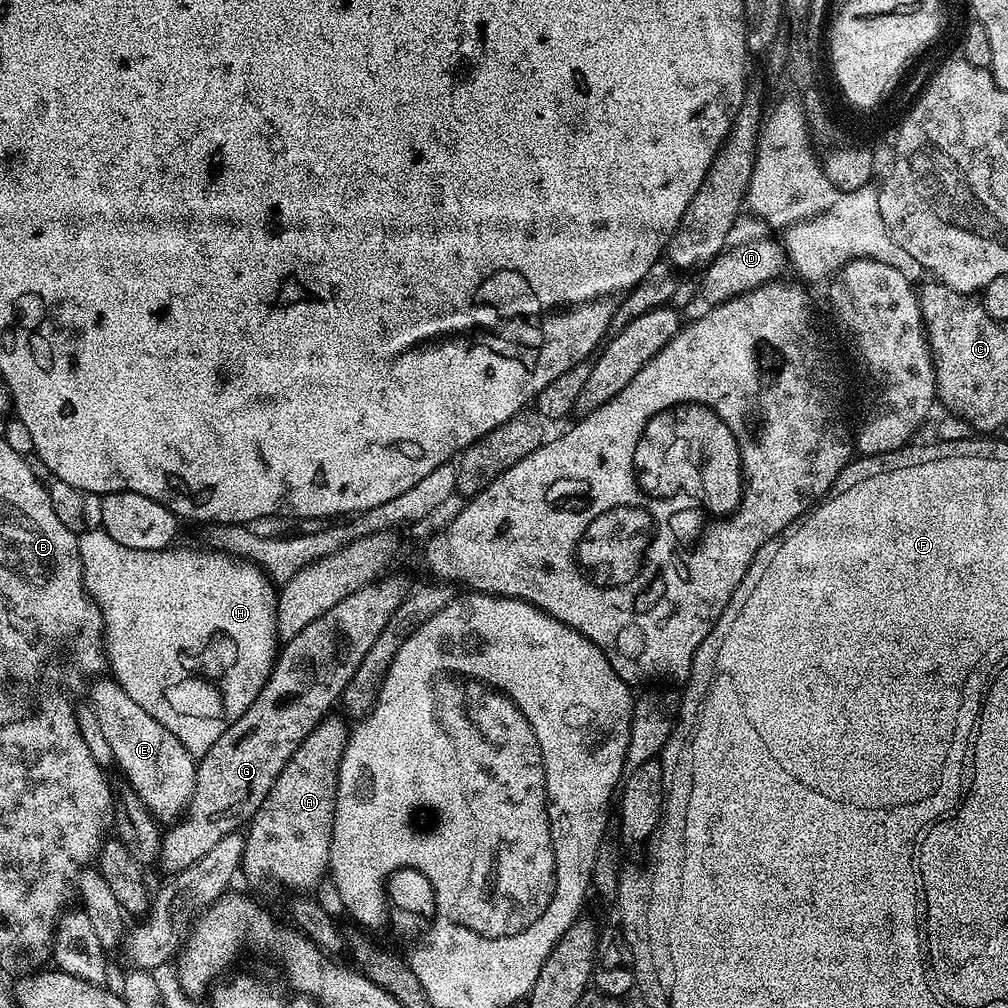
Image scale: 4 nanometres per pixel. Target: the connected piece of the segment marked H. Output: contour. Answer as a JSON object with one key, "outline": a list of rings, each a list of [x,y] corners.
{"outline":[[[102,530],[88,531],[81,531],[76,541],[80,555],[80,573],[84,579],[84,589],[100,610],[102,651],[106,657],[107,667],[110,669],[111,679],[120,684],[122,690],[126,690],[126,694],[130,698],[134,698],[134,702],[138,702],[138,706],[142,706],[142,710],[146,710],[146,714],[150,714],[150,718],[154,718],[170,734],[174,734],[174,738],[178,738],[178,742],[182,742],[182,746],[186,746],[186,750],[193,758],[205,756],[210,750],[210,746],[214,746],[214,742],[218,742],[218,738],[222,738],[222,734],[226,734],[229,726],[238,718],[242,718],[242,714],[248,709],[250,702],[254,702],[254,698],[258,698],[258,694],[264,683],[267,682],[268,675],[272,672],[272,666],[276,662],[278,655],[276,597],[278,592],[273,581],[255,564],[244,559],[236,559],[234,556],[224,555],[221,552],[211,550],[194,552],[190,548],[179,548],[179,546],[162,550],[134,550],[130,546],[122,546],[118,542],[114,542],[114,538],[110,538],[110,534],[106,534]]]}

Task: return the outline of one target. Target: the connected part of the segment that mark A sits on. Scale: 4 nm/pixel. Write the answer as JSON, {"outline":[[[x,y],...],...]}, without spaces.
{"outline":[[[329,714],[306,734],[306,738],[290,754],[290,762],[274,778],[274,786],[270,786],[270,794],[266,794],[266,802],[258,806],[252,819],[246,825],[244,836],[243,875],[252,880],[273,880],[284,888],[296,892],[292,894],[308,894],[311,888],[320,884],[328,872],[328,855],[332,841],[332,823],[334,822],[334,806],[336,805],[336,783],[338,782],[338,766],[342,762],[342,754],[348,745],[350,726],[344,722],[343,715]]]}

